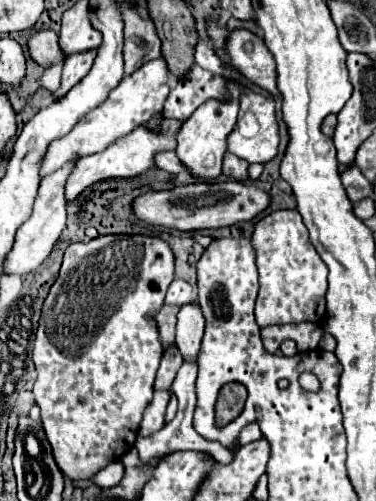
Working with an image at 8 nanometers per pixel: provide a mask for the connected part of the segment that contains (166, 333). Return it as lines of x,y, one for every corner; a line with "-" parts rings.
164,304
156,316
156,324
158,324
158,332
160,332
160,340
164,350
168,350
170,346
174,346
174,328
176,328
176,314
178,314
180,306
170,306

